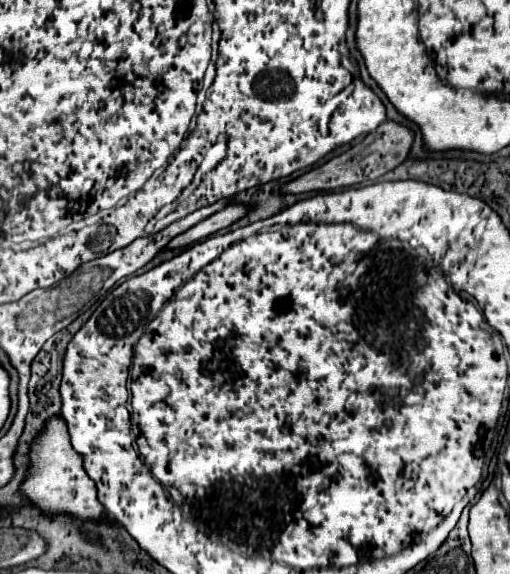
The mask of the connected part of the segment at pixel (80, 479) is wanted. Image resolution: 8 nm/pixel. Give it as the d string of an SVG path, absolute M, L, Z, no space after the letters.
M55 418L51 420L47 426L45 426L45 432L37 438L37 442L33 444L33 450L31 450L31 476L23 482L21 486L21 492L37 506L41 508L43 512L51 512L51 514L57 514L57 512L71 512L75 516L81 516L81 518L99 518L103 506L99 504L97 500L97 492L95 492L95 484L89 480L89 476L85 474L83 466L81 466L81 456L75 454L75 450L71 448L69 444L69 434L67 434L67 428L65 428L65 422L63 418Z

